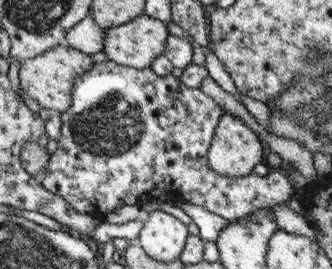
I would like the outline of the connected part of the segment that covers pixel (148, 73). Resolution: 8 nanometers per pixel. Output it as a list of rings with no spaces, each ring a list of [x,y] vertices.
[[[107,60],[95,63],[93,66],[79,75],[73,83],[71,89],[70,106],[63,112],[59,112],[60,117],[60,136],[57,140],[57,148],[48,157],[48,171],[46,175],[40,178],[40,185],[44,187],[51,195],[60,197],[73,211],[80,214],[104,215],[110,211],[119,209],[121,206],[140,205],[148,201],[162,200],[165,203],[182,203],[187,202],[191,205],[202,207],[206,212],[218,215],[229,221],[238,221],[247,214],[252,214],[257,210],[272,208],[274,205],[288,200],[294,193],[293,185],[288,182],[286,177],[282,176],[277,170],[268,171],[264,176],[258,176],[254,173],[244,175],[244,177],[224,177],[214,173],[208,167],[207,153],[214,135],[214,128],[218,123],[219,117],[224,114],[224,108],[216,104],[212,98],[205,95],[199,88],[184,87],[179,79],[168,74],[164,77],[156,75],[149,67],[134,69],[131,67],[121,66],[113,61]]]

